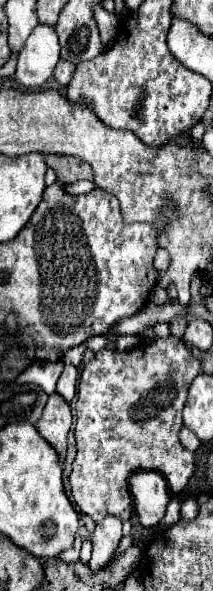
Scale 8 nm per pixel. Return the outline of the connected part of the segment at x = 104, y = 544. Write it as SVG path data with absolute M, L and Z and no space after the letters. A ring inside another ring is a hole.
M113 516L105 518L103 522L97 524L97 528L93 530L91 542L93 542L93 554L91 554L91 562L89 568L95 572L97 568L103 568L109 558L113 556L117 544L123 537L123 523Z

